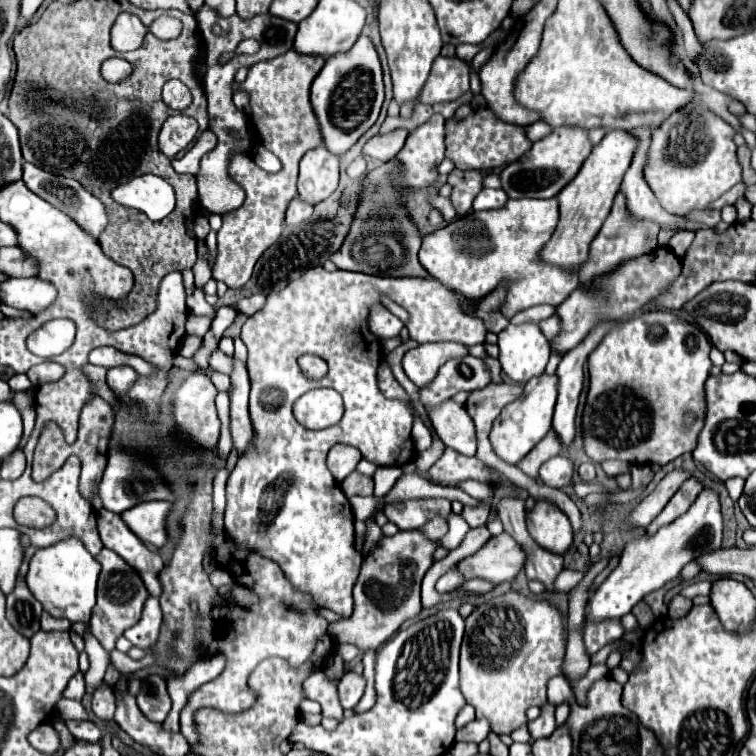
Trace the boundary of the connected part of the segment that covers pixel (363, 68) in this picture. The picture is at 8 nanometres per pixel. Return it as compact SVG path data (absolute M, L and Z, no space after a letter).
M360 36L356 44L342 54L326 60L324 68L312 82L310 100L320 122L326 148L342 156L378 118L384 102L384 82L378 52L368 36Z

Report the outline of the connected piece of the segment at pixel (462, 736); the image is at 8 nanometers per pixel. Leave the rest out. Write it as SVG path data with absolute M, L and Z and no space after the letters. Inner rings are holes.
M472 720L470 724L466 724L464 728L460 728L456 732L456 740L458 742L476 742L480 744L490 732L490 722L488 720Z

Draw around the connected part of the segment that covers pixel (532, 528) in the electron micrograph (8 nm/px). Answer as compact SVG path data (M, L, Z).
M536 502L534 510L528 512L528 516L526 516L526 524L528 524L530 536L542 548L546 548L548 552L554 552L554 554L562 556L572 546L572 526L570 526L570 520L558 506L552 506L552 504L546 504L546 502Z

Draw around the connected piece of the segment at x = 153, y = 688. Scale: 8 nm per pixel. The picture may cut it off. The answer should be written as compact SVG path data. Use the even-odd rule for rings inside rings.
M148 674L142 680L140 692L136 694L138 708L150 722L162 724L172 708L172 700L168 694L168 680L160 674Z

